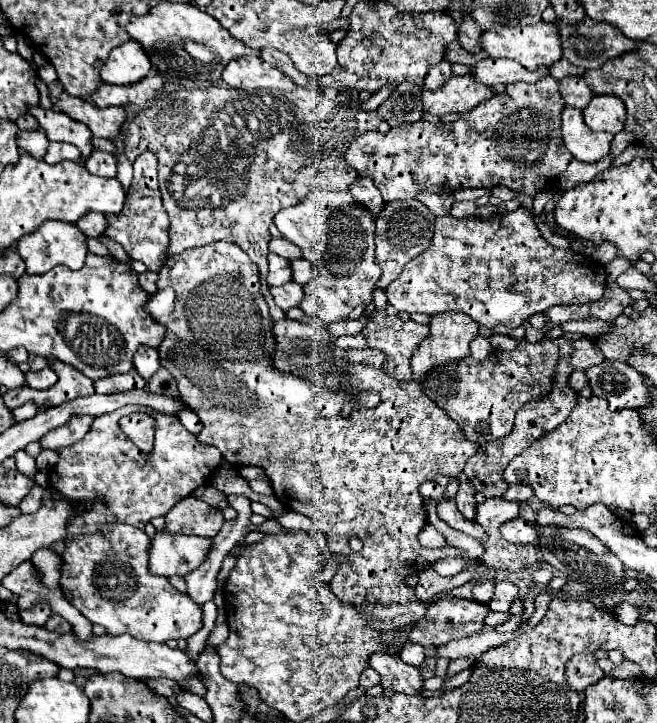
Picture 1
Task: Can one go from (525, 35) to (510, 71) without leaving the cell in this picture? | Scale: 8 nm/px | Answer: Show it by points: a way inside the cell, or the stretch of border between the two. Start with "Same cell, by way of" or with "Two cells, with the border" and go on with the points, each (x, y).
Two cells, with the border (488, 57), (517, 61), (525, 66), (527, 70), (532, 71), (544, 65), (551, 65)

